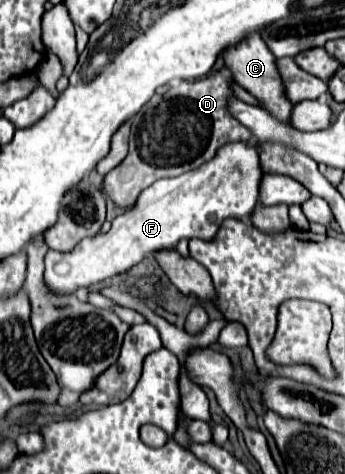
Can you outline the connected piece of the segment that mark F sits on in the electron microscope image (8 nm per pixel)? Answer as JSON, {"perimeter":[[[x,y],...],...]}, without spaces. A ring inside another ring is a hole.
{"perimeter":[[[237,142],[219,148],[219,154],[211,162],[205,162],[203,166],[177,178],[161,178],[153,182],[147,190],[143,190],[135,208],[113,220],[109,232],[85,238],[71,252],[49,250],[45,256],[45,286],[57,296],[75,294],[81,286],[91,288],[107,278],[127,272],[149,254],[173,250],[179,240],[199,238],[211,242],[223,220],[251,220],[259,196],[259,178],[261,170],[257,146]]]}

